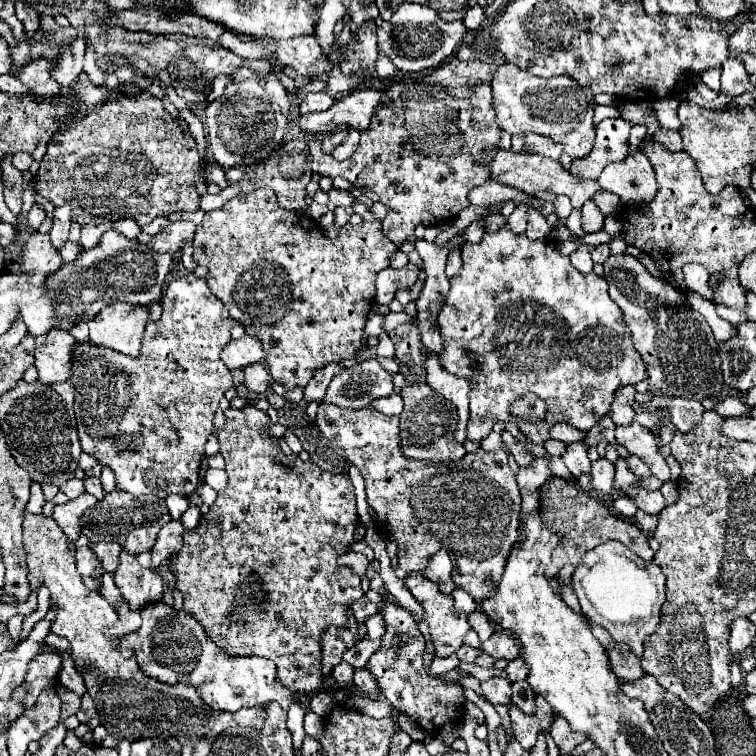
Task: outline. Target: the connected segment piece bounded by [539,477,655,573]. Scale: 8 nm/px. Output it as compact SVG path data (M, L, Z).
M561 477L549 479L541 489L539 503L541 503L543 527L561 537L559 545L553 551L553 565L555 565L553 573L557 573L557 569L567 565L567 563L577 565L579 559L589 549L593 549L593 547L597 547L597 545L601 545L605 541L611 541L611 539L617 539L617 541L625 543L627 547L631 547L645 561L651 561L653 555L655 555L651 551L649 543L647 543L647 535L637 525L633 525L631 521L615 517L601 501L593 499L579 485L575 485L575 481L567 481L567 479L561 479Z

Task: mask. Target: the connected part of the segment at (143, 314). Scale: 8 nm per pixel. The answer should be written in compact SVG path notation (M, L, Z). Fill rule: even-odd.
M129 303L105 305L95 319L89 321L89 343L115 349L127 357L137 357L145 325L149 321L147 307L131 307Z

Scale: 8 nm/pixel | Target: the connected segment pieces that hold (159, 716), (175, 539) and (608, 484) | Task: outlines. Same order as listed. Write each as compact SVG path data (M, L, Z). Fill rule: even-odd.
M27 511L25 515L27 526L23 520L23 545L29 559L29 585L33 591L37 591L39 585L49 587L51 605L57 607L57 617L51 623L51 631L71 643L71 657L77 665L77 671L85 679L87 693L97 705L101 725L105 725L109 733L127 741L141 737L175 737L181 745L185 745L185 741L213 741L229 727L263 727L263 707L239 709L235 713L215 713L199 699L193 687L183 683L175 687L159 683L151 677L145 677L135 659L123 659L117 647L119 641L109 641L101 633L103 627L117 621L117 613L97 591L91 591L83 585L75 563L75 549L67 547L67 535L63 535L53 517L31 515Z
M181 519L171 521L161 529L161 533L157 537L157 543L151 551L151 557L153 557L151 567L153 569L157 569L163 559L167 559L169 555L177 553L183 547L183 533L185 533L185 527L183 527Z
M599 459L591 467L591 485L595 491L601 491L605 495L613 493L613 477L615 477L615 465L607 459Z

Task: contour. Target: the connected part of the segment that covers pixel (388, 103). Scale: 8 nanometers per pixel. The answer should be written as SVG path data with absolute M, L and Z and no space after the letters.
M413 79L391 82L378 107L381 109L373 115L373 126L361 133L357 151L349 159L335 161L321 149L323 137L309 139L313 173L331 179L343 177L353 185L375 191L379 201L389 207L383 219L383 233L397 247L401 247L417 225L451 223L459 211L469 207L469 191L489 179L489 161L493 151L499 149L501 131L495 123L491 85L481 81L473 87L477 91L471 97L455 99Z

